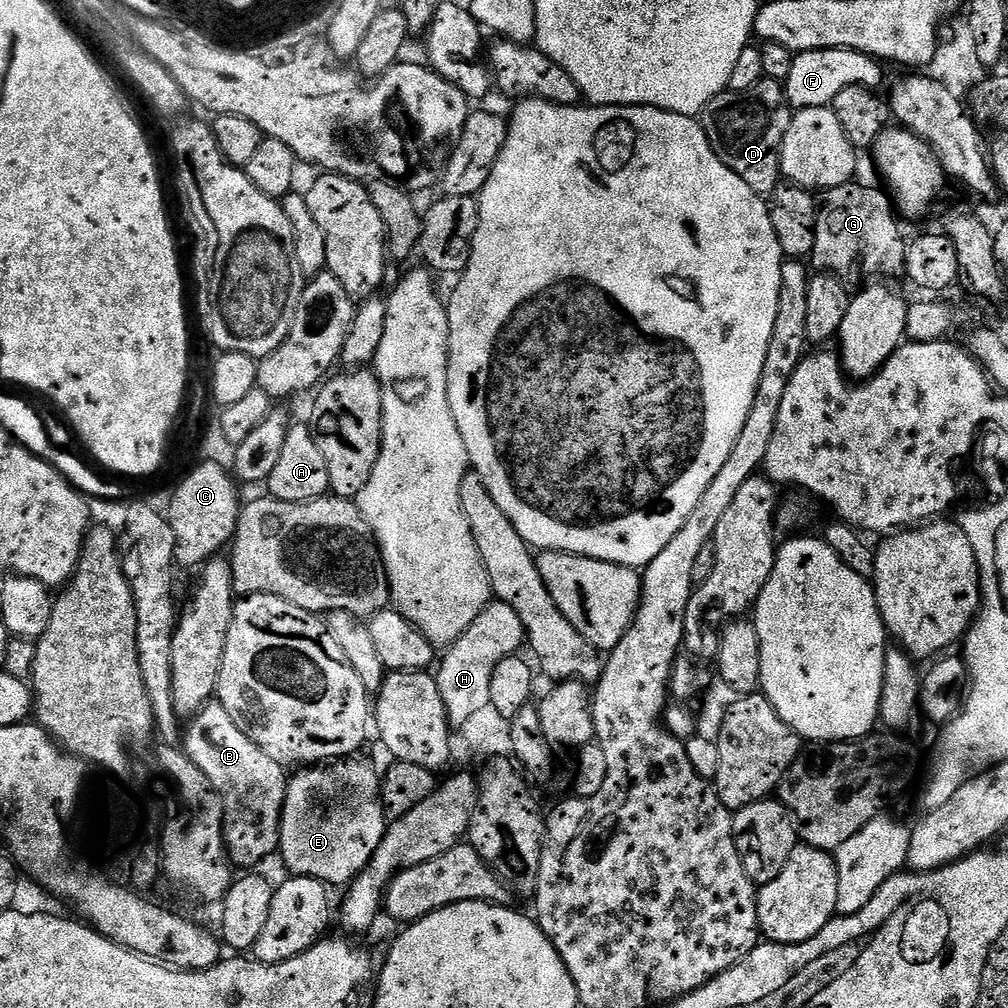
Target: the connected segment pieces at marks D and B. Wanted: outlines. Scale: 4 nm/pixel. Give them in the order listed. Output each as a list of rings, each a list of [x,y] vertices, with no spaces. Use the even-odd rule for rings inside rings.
[[[765,78],[750,90],[720,92],[704,107],[698,119],[716,157],[730,166],[750,190],[768,198],[782,183],[780,147],[793,115],[783,83]]]
[[[210,702],[202,711],[187,721],[182,732],[182,751],[188,755],[206,774],[208,783],[212,785],[215,795],[218,797],[218,808],[224,811],[222,815],[222,831],[224,833],[224,851],[228,853],[228,859],[237,869],[252,870],[255,864],[263,862],[267,856],[275,857],[280,847],[280,819],[284,809],[284,799],[288,793],[289,777],[286,769],[274,758],[269,758],[246,735],[240,727],[226,714],[226,710],[218,702]]]

